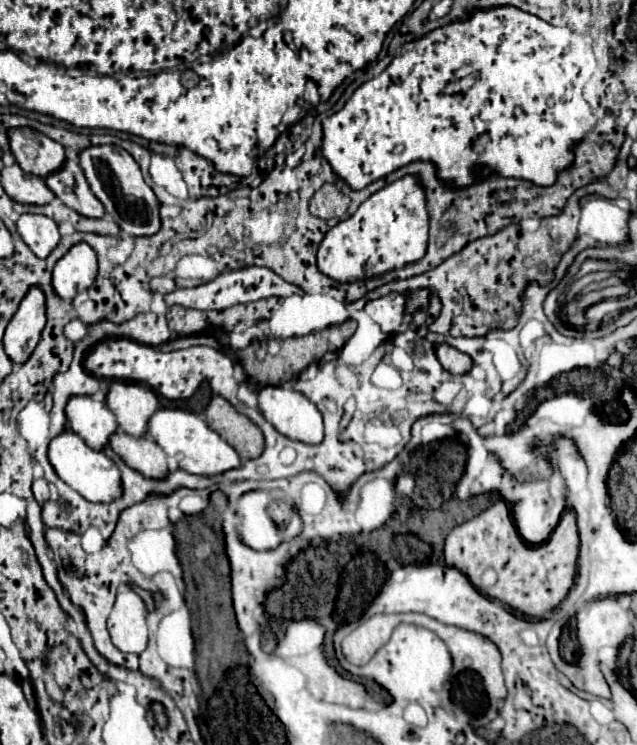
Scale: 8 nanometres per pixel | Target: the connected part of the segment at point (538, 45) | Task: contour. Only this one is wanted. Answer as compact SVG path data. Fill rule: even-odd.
M510 5L476 9L468 19L448 23L402 45L402 53L378 77L358 87L338 113L324 119L322 155L354 191L412 161L434 163L436 177L450 189L468 187L494 173L550 187L560 171L574 165L574 149L596 125L596 115L582 95L594 67L590 35L554 27ZM450 83L460 83L458 91L448 91ZM550 97L556 101L554 107L546 103Z

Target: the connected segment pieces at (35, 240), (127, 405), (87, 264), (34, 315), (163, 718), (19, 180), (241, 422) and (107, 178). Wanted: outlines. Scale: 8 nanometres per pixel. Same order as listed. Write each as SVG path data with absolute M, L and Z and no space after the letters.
M22 215L16 227L22 241L38 259L46 259L60 241L56 221L46 215Z
M114 381L106 397L106 405L116 415L122 431L134 437L142 437L148 431L148 421L158 409L156 393L140 383Z
M74 245L54 267L52 287L60 299L74 299L80 291L88 289L98 273L96 253L90 245Z
M32 287L22 299L16 315L4 333L4 351L12 363L26 363L38 345L40 333L46 325L44 295L40 289Z
M152 701L152 703L150 703L150 711L154 713L154 719L156 719L158 727L160 727L160 729L166 729L166 727L168 727L168 715L166 715L164 705L158 703L158 701Z
M18 165L2 169L2 187L12 201L24 205L46 205L56 197L42 177L24 173Z
M212 397L210 405L204 411L206 423L228 441L238 453L242 461L256 459L264 451L264 435L262 431L242 413L238 413L226 399Z
M96 145L80 153L80 167L90 183L94 195L106 207L106 213L114 217L122 233L130 237L150 237L160 231L160 203L154 191L146 185L134 157L116 145Z

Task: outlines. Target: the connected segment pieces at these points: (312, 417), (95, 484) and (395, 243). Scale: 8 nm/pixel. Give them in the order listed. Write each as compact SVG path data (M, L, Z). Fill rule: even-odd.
M264 387L262 391L258 391L258 407L260 407L262 415L266 417L266 421L270 421L274 425L274 429L280 431L282 435L286 435L288 439L308 443L308 445L322 443L322 439L324 439L322 413L302 393L286 389L286 387Z
M64 431L56 439L52 439L52 443L48 447L48 459L54 467L54 471L58 473L58 477L92 503L112 503L114 499L118 499L122 495L122 489L120 489L122 479L120 479L120 471L114 465L114 461L110 461L102 451L90 449L72 431Z
M404 177L366 199L354 215L334 225L318 245L318 271L338 283L354 283L416 263L428 247L428 211L416 177Z

